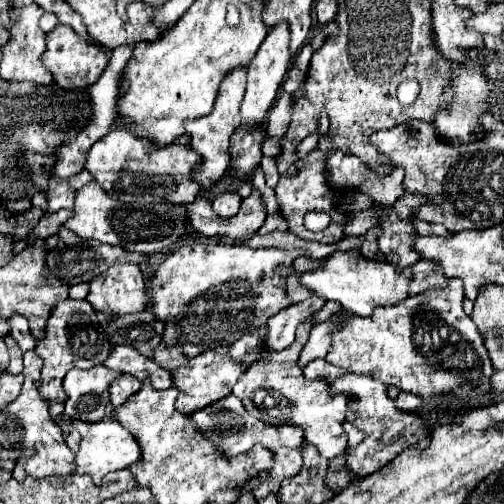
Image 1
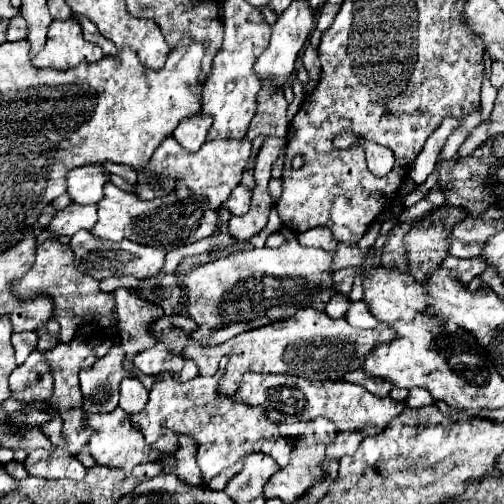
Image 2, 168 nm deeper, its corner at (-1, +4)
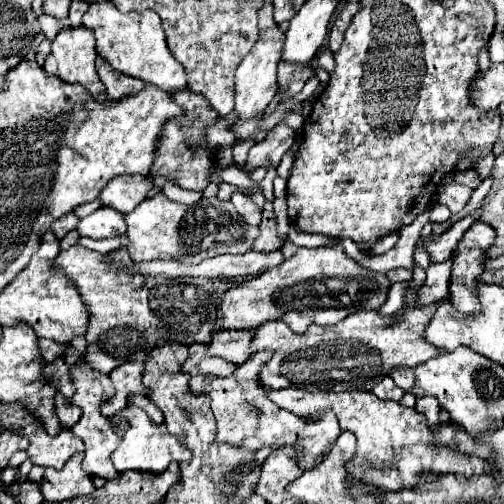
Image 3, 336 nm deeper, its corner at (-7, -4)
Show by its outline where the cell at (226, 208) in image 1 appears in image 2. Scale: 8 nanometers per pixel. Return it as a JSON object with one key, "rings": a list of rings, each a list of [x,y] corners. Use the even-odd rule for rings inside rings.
{"rings":[[[239,184],[237,188],[233,188],[231,196],[223,202],[223,208],[227,208],[233,216],[243,216],[249,210],[249,200],[251,200],[251,192]]]}

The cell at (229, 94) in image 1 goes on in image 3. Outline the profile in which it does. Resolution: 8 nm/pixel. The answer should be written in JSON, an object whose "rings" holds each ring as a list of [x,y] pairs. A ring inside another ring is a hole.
{"rings":[[[265,4],[259,10],[259,28],[261,28],[261,38],[255,42],[251,52],[243,58],[243,62],[237,68],[235,74],[235,110],[241,120],[255,118],[259,112],[263,112],[269,102],[273,100],[277,92],[277,64],[281,60],[283,44],[285,44],[285,32],[275,24],[273,20],[273,6]]]}

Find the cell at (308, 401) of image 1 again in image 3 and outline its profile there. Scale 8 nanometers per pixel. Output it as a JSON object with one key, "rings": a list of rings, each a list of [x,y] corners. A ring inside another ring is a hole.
{"rings":[[[301,388],[271,390],[269,398],[303,418],[319,416],[323,410],[333,410],[341,430],[357,436],[357,452],[347,464],[347,472],[367,484],[375,484],[387,492],[397,492],[415,486],[419,480],[433,482],[435,476],[463,474],[473,476],[483,472],[483,460],[477,456],[465,456],[461,452],[449,452],[449,448],[435,444],[425,416],[413,408],[403,408],[399,402],[379,400],[371,392],[307,392]]]}

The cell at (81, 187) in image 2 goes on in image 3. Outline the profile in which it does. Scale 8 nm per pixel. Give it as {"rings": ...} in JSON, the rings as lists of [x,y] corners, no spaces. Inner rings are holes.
{"rings":[[[117,176],[105,186],[105,190],[101,192],[99,198],[103,200],[105,206],[111,206],[111,208],[127,214],[147,198],[147,192],[151,188],[153,188],[151,178]]]}

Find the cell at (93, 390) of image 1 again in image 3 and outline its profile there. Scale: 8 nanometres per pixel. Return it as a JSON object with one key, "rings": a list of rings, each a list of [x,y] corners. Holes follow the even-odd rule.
{"rings":[[[131,362],[131,364],[121,364],[119,368],[115,368],[109,378],[111,378],[111,384],[115,388],[115,396],[105,402],[101,406],[101,412],[105,416],[115,416],[117,412],[121,412],[125,406],[127,406],[127,398],[131,394],[147,394],[147,386],[143,386],[141,382],[141,376],[143,376],[143,362]]]}

